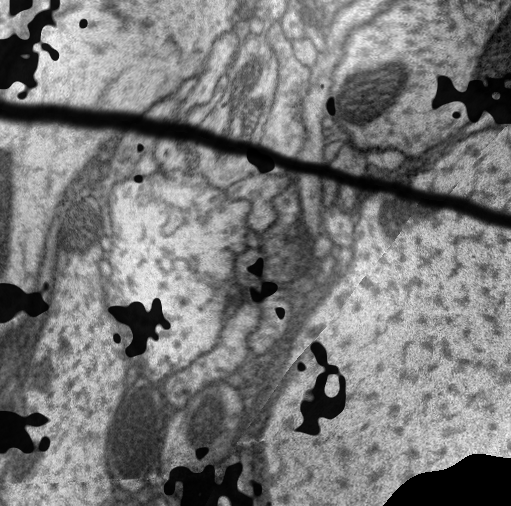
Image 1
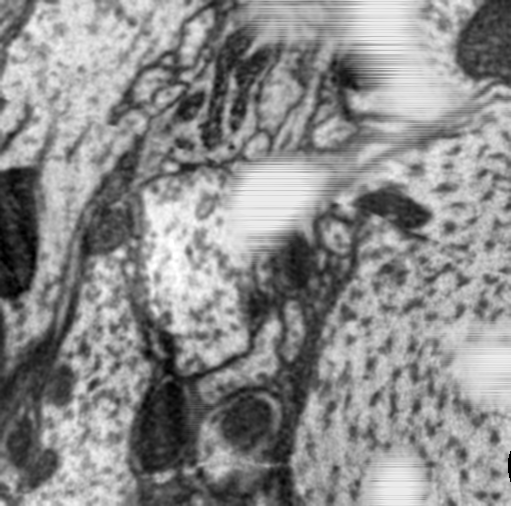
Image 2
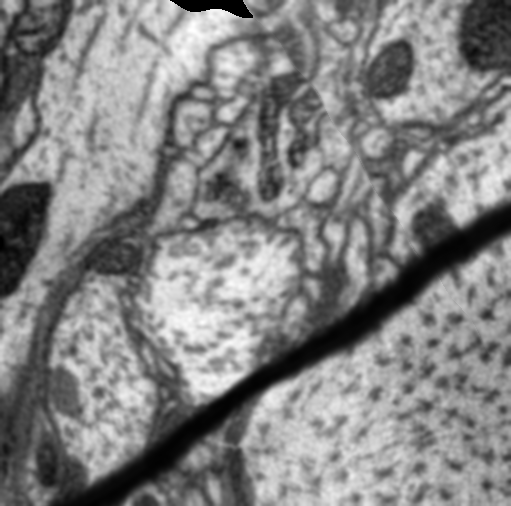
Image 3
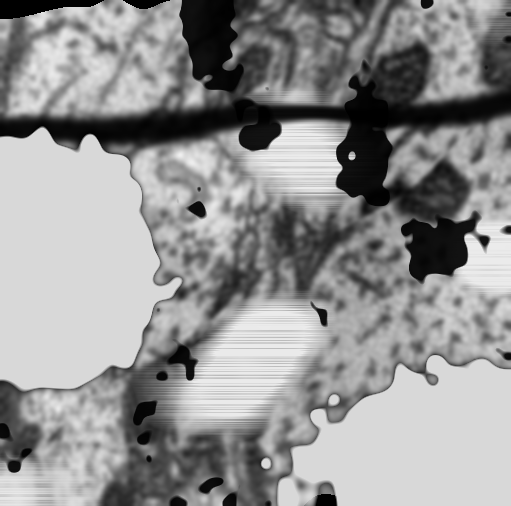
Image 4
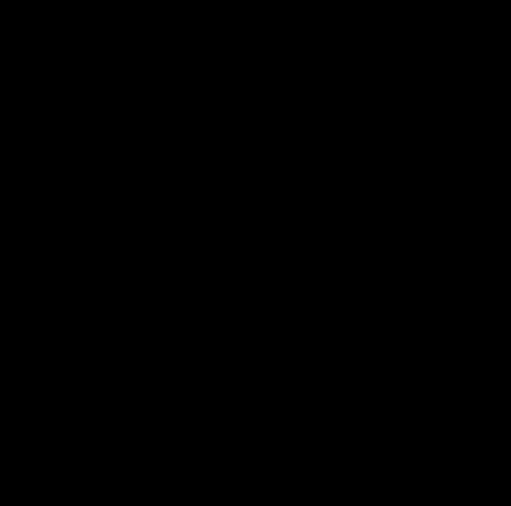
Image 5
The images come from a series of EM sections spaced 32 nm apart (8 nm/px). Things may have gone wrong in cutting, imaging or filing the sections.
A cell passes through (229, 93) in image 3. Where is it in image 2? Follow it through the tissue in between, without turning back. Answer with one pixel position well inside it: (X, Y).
(200, 29)

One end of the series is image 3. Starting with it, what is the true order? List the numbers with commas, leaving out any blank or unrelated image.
3, 2, 1, 4

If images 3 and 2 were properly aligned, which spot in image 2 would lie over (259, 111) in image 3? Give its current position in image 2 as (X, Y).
(213, 73)

